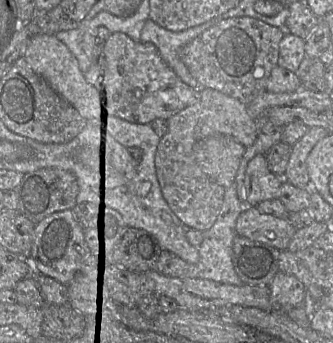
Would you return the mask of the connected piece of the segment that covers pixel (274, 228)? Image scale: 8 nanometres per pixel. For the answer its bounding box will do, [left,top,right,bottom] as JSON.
[236,206,296,250]

